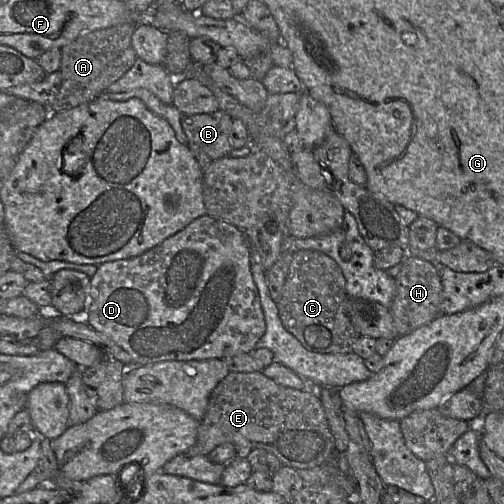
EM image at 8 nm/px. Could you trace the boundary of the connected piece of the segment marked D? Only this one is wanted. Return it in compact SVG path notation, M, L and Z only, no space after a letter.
M205 214L139 256L105 262L97 266L97 271L90 279L90 294L86 304L86 314L74 317L79 317L96 331L111 338L131 355L135 364L140 366L153 365L164 361L225 359L240 354L251 354L255 350L257 342L264 335L266 324L259 293L250 270L251 249L245 236L245 232L236 226Z

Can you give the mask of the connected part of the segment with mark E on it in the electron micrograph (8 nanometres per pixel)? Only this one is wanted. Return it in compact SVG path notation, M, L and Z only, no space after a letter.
M230 372L212 391L208 408L200 422L195 444L186 452L190 457L208 456L213 449L224 443L237 447L263 449L278 458L282 466L296 470L314 469L334 460L335 439L327 422L320 398L307 390L284 387L262 372Z

